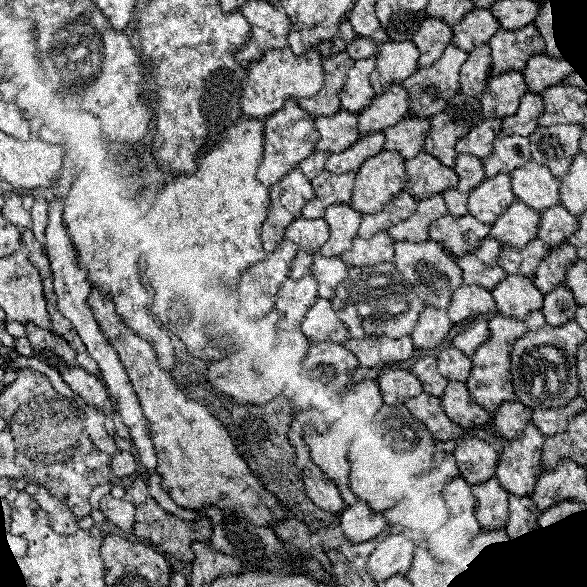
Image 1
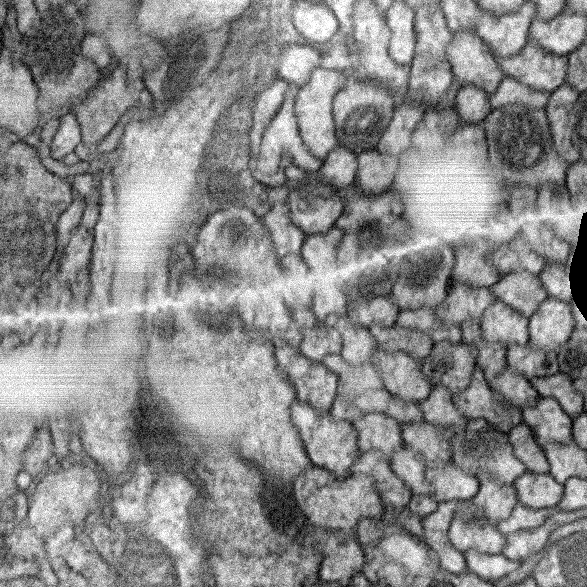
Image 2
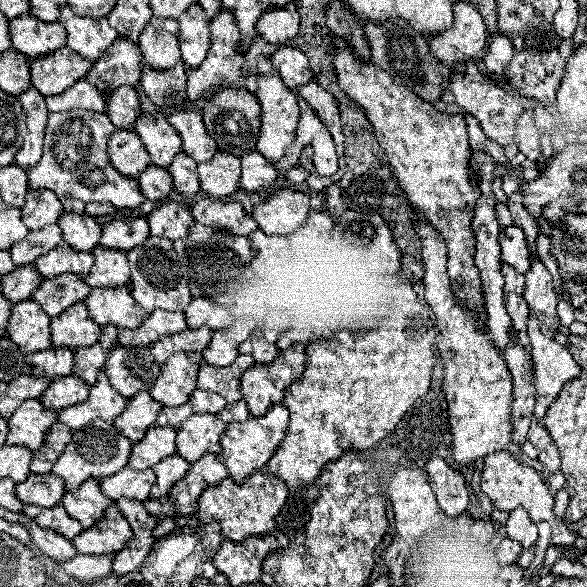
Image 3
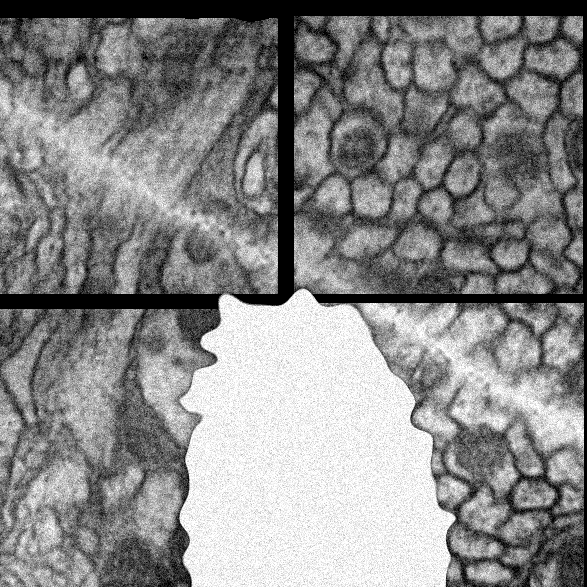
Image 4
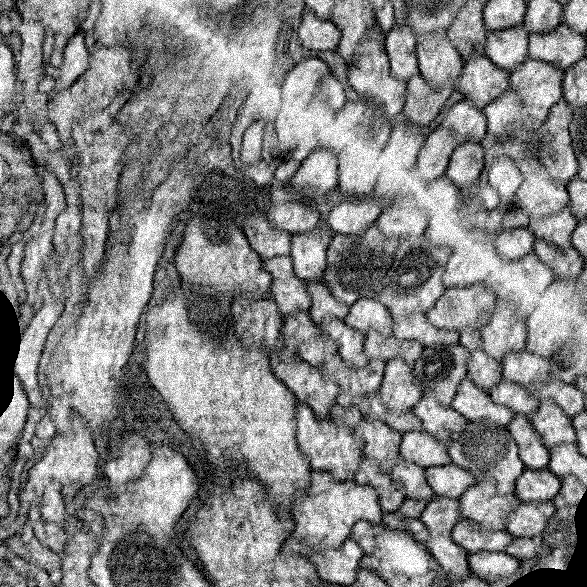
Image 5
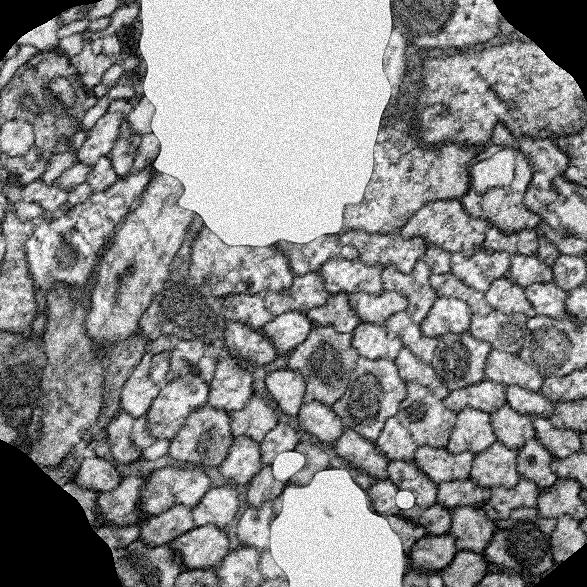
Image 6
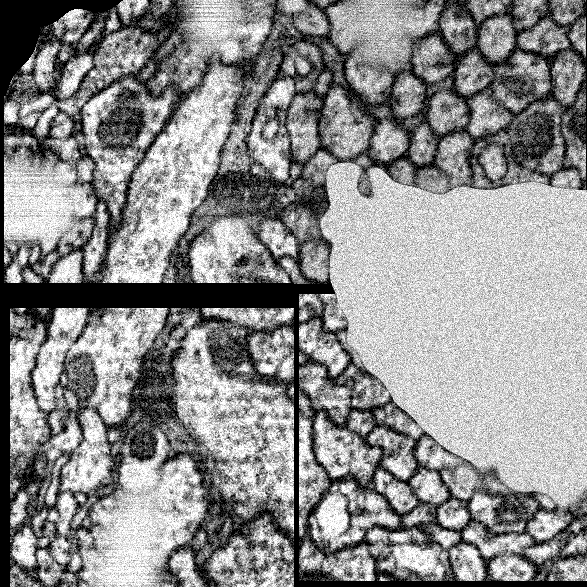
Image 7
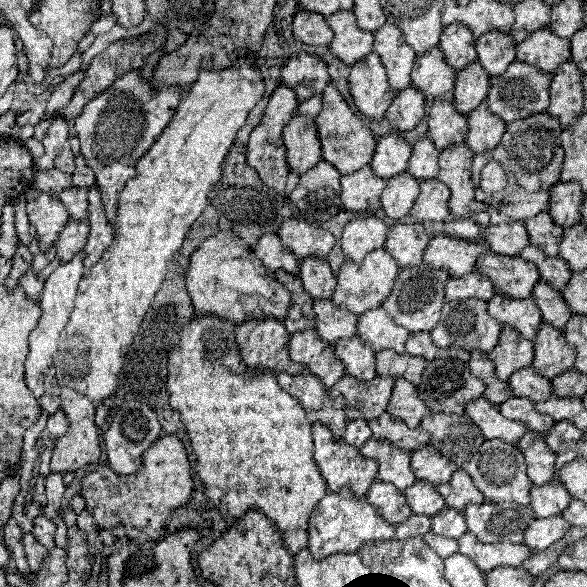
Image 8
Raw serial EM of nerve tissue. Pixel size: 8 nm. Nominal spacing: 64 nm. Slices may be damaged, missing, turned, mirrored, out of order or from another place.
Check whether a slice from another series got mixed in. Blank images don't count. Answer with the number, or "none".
none

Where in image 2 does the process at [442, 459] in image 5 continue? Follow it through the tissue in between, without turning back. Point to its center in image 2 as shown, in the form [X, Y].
[425, 440]

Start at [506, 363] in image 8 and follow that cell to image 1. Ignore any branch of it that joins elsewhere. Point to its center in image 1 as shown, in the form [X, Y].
[489, 199]

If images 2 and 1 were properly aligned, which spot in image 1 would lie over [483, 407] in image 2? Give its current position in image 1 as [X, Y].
[445, 123]

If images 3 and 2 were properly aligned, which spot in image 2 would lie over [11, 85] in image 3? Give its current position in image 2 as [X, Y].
[582, 84]

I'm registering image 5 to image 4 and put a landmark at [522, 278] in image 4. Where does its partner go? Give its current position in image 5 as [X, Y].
[525, 267]

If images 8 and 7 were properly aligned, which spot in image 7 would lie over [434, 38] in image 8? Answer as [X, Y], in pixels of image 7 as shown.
[433, 28]

